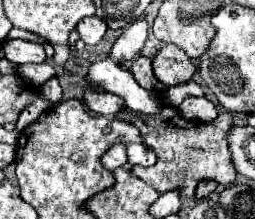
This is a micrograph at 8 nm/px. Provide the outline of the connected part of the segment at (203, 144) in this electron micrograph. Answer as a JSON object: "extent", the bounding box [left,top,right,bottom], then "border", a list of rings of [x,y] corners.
{"extent":[115,106,237,200],"border":[[[163,106],[163,110],[171,110],[169,118],[165,118],[165,114],[161,116],[133,114],[131,110],[121,110],[119,114],[115,114],[115,118],[129,120],[131,124],[135,124],[141,130],[143,142],[151,150],[155,150],[159,158],[159,162],[151,168],[133,166],[133,174],[137,174],[141,180],[147,180],[151,186],[157,186],[161,194],[173,188],[181,188],[183,200],[193,198],[193,190],[199,180],[215,180],[219,184],[231,184],[237,176],[237,170],[233,168],[231,162],[229,142],[227,142],[227,134],[233,128],[233,114],[219,112],[219,116],[213,122],[187,122],[177,114],[177,110],[173,116],[173,108]]]}

